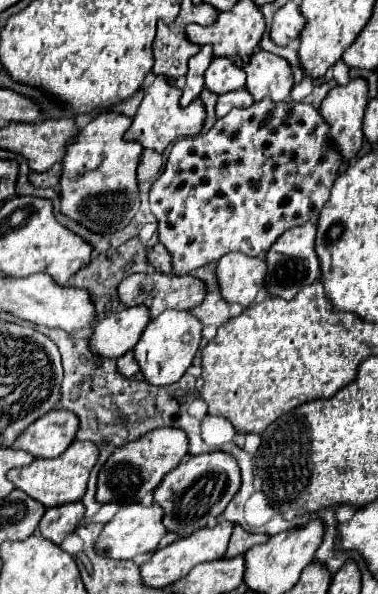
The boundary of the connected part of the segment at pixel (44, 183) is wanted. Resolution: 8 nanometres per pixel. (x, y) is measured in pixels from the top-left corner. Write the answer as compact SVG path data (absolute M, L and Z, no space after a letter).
M55 163L45 173L35 173L35 171L29 173L29 181L35 187L53 187L53 189L57 189L59 187L59 177L61 177L61 163Z

